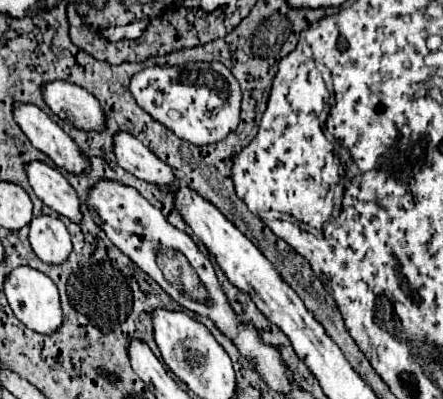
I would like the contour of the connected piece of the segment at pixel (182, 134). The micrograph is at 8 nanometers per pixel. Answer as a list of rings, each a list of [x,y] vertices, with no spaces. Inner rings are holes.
[[[188,62],[182,66],[148,66],[132,76],[130,80],[130,92],[136,100],[136,104],[148,112],[154,120],[164,124],[168,130],[172,130],[180,140],[202,146],[202,144],[218,144],[224,140],[224,134],[230,132],[230,124],[222,122],[222,104],[230,104],[224,100],[230,100],[234,76],[222,62]]]

